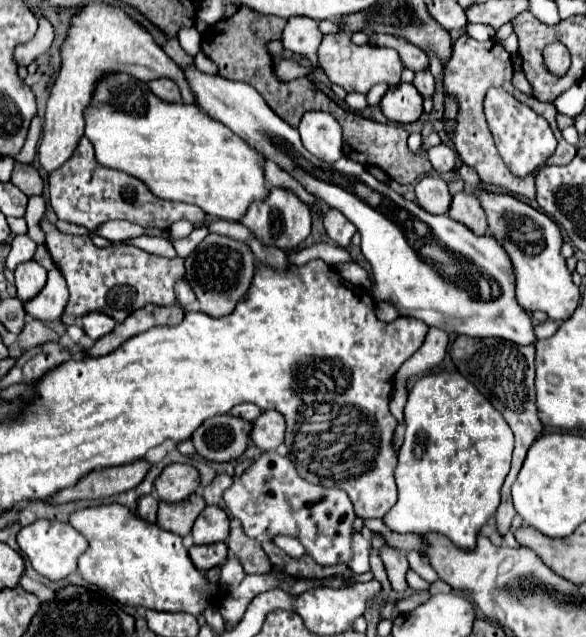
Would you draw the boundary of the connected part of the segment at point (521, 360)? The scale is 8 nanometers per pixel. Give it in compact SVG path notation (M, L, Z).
M458 336L452 344L452 360L460 374L464 374L490 402L492 406L504 416L504 420L510 424L516 444L514 444L514 456L512 456L512 468L504 480L502 486L502 504L496 512L498 520L498 532L506 534L512 518L516 516L516 510L512 506L510 498L510 486L514 484L522 462L526 458L528 448L532 442L542 434L544 424L538 418L536 408L536 390L534 390L534 346L516 346L512 342L504 342L502 338L470 338L470 336Z

